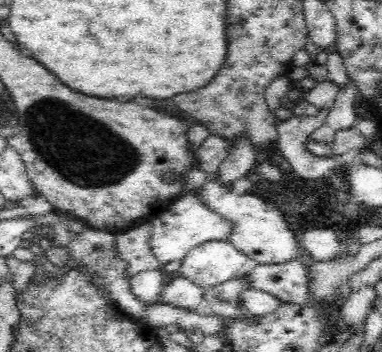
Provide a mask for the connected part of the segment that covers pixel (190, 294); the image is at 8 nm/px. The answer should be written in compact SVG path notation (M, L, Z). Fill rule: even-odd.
M177 277L163 288L159 301L180 309L195 310L202 306L204 289L186 277Z

